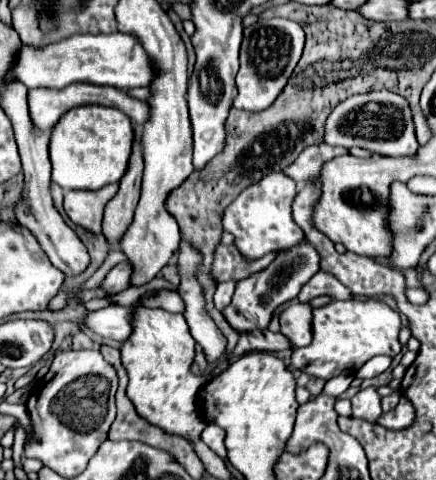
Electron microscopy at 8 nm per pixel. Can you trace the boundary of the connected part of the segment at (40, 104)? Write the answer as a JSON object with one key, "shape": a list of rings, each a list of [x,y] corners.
{"shape":[[[71,83],[63,89],[29,89],[29,97],[27,97],[31,121],[41,131],[51,131],[51,127],[59,121],[59,117],[65,111],[69,111],[73,107],[79,107],[79,105],[89,105],[89,103],[113,107],[113,109],[119,109],[119,111],[127,113],[133,124],[137,125],[137,132],[143,132],[143,123],[147,121],[147,103],[129,97],[125,91],[119,91],[115,87],[99,87],[99,85],[91,85],[91,83]]]}

